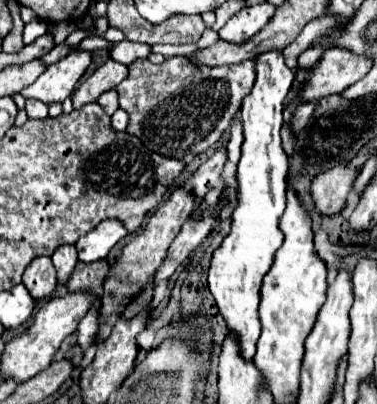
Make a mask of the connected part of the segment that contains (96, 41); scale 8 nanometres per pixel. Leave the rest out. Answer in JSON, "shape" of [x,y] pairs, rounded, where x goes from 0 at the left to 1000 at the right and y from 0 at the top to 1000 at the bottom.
{"shape":[[[241,89],[218,99],[210,119],[247,126],[252,121],[271,121],[271,114],[292,114],[292,109],[273,92]]]}

